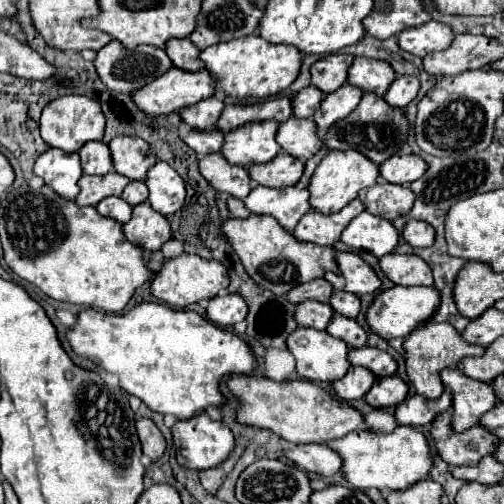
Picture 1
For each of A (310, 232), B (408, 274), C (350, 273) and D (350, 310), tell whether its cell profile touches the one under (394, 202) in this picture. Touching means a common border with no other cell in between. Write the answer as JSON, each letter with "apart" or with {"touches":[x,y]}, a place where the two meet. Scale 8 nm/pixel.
{"A":{"touches":[363,202]},"B":"apart","C":"apart","D":"apart"}

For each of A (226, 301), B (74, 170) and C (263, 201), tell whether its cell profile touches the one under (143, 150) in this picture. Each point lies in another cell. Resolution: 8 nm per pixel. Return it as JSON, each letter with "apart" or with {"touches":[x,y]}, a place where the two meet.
{"A":"apart","B":"apart","C":"apart"}

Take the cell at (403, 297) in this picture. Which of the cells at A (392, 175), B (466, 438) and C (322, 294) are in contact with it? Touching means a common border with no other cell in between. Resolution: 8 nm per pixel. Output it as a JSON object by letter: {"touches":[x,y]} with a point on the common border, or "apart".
{"A":"apart","B":"apart","C":"apart"}

